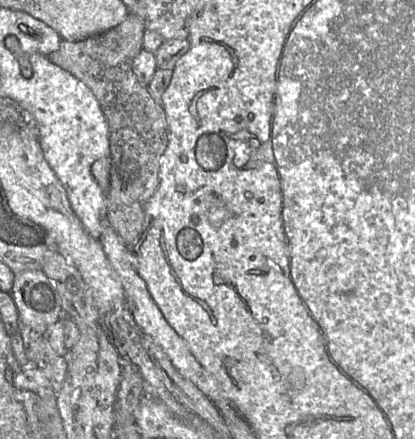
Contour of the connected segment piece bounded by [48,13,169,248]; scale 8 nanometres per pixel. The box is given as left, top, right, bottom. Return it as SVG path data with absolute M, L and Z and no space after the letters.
M129 13L122 23L106 32L78 41L62 39L59 48L48 56L53 64L70 72L93 92L106 118L111 160L110 188L106 197L107 223L129 248L141 235L146 204L157 187L160 158L169 142L169 127L162 104L153 99L147 86L142 85L132 71L133 60L143 49L144 32L143 21Z

